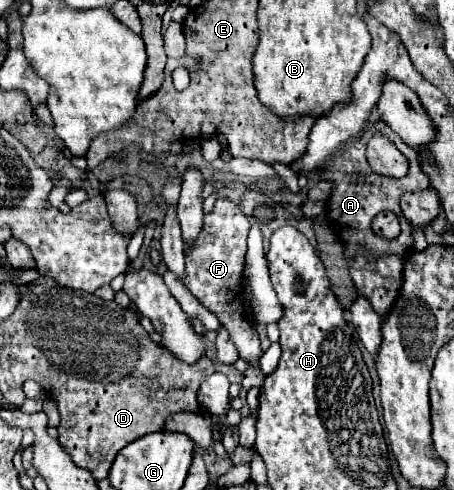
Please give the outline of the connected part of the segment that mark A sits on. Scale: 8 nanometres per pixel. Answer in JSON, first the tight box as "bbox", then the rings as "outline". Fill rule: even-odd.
{"bbox":[321,119,429,261],"outline":[[[381,119],[369,123],[369,127],[361,133],[361,137],[357,141],[353,141],[341,153],[337,153],[333,159],[329,159],[323,165],[323,173],[325,175],[321,175],[321,179],[333,183],[331,195],[327,199],[327,217],[329,217],[329,223],[331,223],[333,231],[337,233],[339,241],[345,247],[343,253],[345,253],[345,259],[347,261],[351,261],[351,257],[359,249],[365,251],[365,253],[369,253],[369,255],[373,253],[373,255],[399,255],[399,257],[405,257],[413,249],[411,225],[407,223],[407,219],[403,219],[403,213],[401,213],[401,207],[399,207],[399,199],[401,199],[403,193],[425,191],[429,187],[429,183],[427,183],[427,177],[423,175],[423,171],[419,171],[417,153],[411,147],[407,147],[407,143],[395,131],[391,131]],[[375,131],[381,131],[387,139],[391,139],[395,143],[395,147],[409,159],[409,171],[407,171],[405,177],[393,179],[393,177],[383,177],[383,175],[371,171],[371,167],[369,167],[369,163],[365,159],[365,147],[367,147],[369,137]],[[381,211],[393,211],[399,217],[399,223],[401,223],[399,237],[385,239],[385,237],[379,237],[379,235],[373,233],[371,221]]]}

